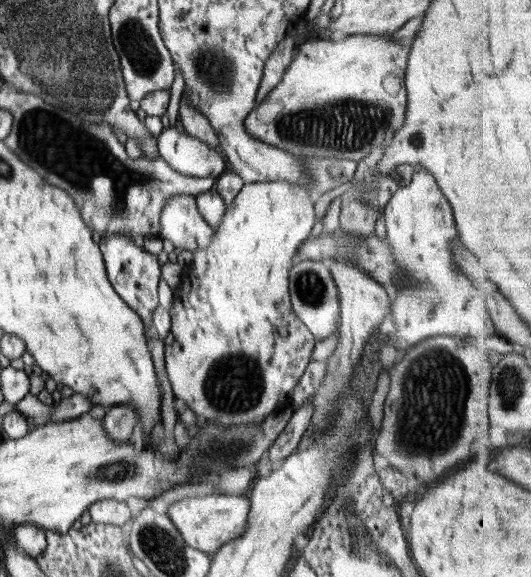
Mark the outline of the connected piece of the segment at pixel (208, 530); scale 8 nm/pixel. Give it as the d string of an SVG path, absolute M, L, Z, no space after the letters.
M211 491L207 496L187 496L173 502L169 505L167 514L171 522L179 529L179 534L187 545L212 556L219 547L230 540L239 538L245 532L249 510L249 498L243 498L243 495L224 495Z

